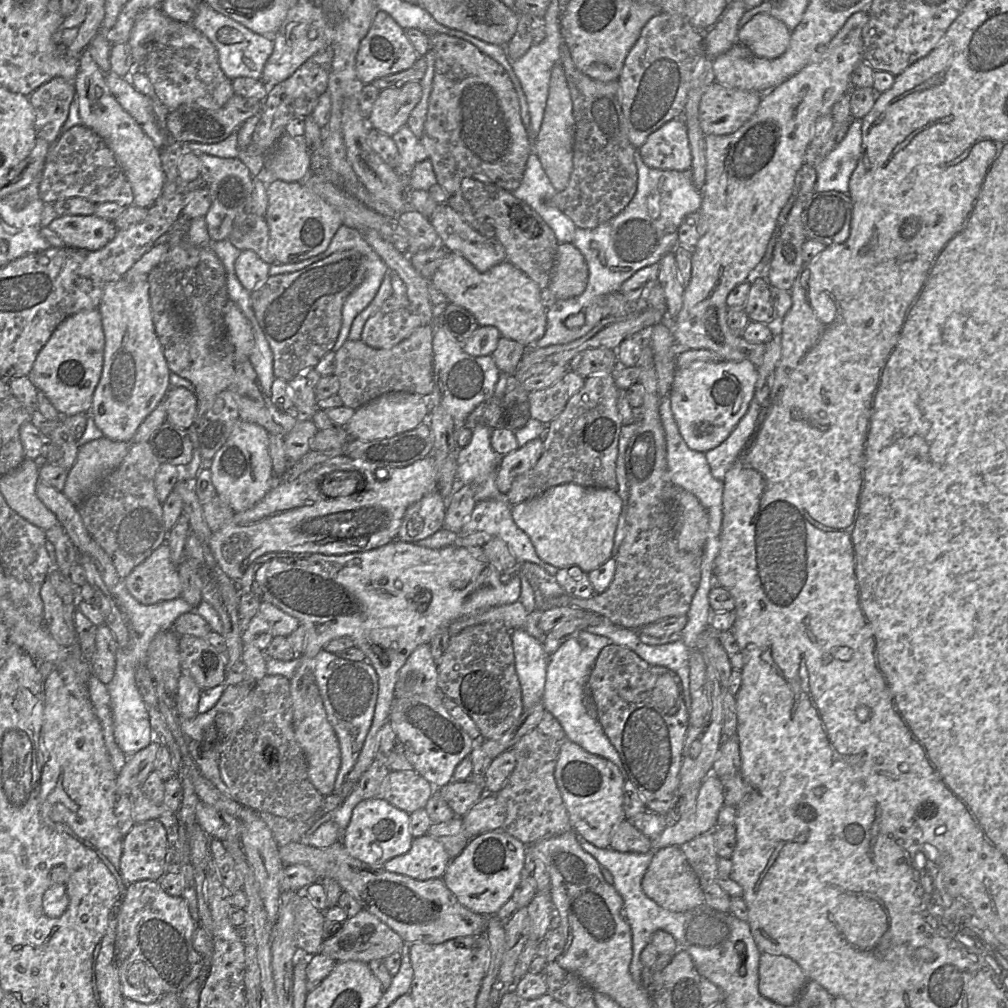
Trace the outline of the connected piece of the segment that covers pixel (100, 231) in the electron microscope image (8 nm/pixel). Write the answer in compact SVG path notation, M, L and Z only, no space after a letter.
M59 216L48 226L65 243L66 247L97 251L105 247L113 240L117 233L117 228L110 220L90 216Z

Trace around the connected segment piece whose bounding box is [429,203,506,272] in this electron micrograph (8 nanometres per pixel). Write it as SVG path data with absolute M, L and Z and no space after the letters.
M447 203L438 204L429 221L440 237L440 245L464 257L478 271L486 272L506 261L505 249L496 238L482 236Z

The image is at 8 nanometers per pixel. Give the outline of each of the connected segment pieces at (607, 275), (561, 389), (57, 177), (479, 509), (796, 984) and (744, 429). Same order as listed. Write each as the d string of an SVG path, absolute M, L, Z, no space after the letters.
M635 149L634 161L637 168L637 190L630 203L616 216L593 229L576 227L574 222L566 216L558 207L553 206L553 198L558 193L545 173L540 159L536 153L531 152L528 157L525 171L520 186L511 193L518 199L528 204L536 211L546 224L553 230L559 243L573 243L582 253L588 266L588 283L585 291L574 298L562 300L563 302L580 302L584 305L583 313L587 319L579 329L583 329L588 323L599 323L603 318L604 301L608 294L619 292L622 284L638 270L659 263L662 257L669 251L673 251L678 244L678 228L685 216L700 210L702 193L692 180L692 170L659 170L648 167L642 161L639 149Z
M568 370L555 384L529 393L530 418L549 425L564 410L569 399L584 385L585 378Z
M83 124L61 133L50 145L41 173L39 197L45 204L74 197L94 204L115 202L124 208L134 204L131 185L113 152L96 132Z
M507 498L478 501L458 537L479 531L502 539L519 563L535 563L552 576L558 572L557 567L546 563L537 555L530 537L516 525L512 517L512 505Z
M761 953L758 990L766 999L782 1006L796 1004L808 981L800 966L783 955Z
M752 398L747 412L738 422L728 438L719 446L707 451L705 457L714 478L724 481L739 453L753 433L761 406Z

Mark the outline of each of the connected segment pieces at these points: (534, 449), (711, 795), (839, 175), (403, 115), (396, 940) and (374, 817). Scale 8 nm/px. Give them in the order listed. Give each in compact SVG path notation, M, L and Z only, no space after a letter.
M539 437L502 456L495 483L498 491L506 495L515 478L533 468L542 452L543 437Z
M711 773L703 781L697 795L694 811L687 817L677 817L655 839L651 839L651 850L666 846L681 846L685 842L713 831L721 808L725 805L723 787L719 778Z
M851 115L851 123L843 140L816 166L817 179L814 186L816 192L838 191L849 192L850 177L857 166L861 152L862 119L854 119Z
M409 81L380 90L367 116L369 127L392 136L407 120L422 95L420 81Z
M363 908L356 915L348 917L332 936L322 942L319 953L337 962L357 960L368 964L371 960L385 959L396 951L400 952L403 943L403 939L394 930Z
M381 797L362 800L354 807L350 822L343 831L343 845L352 857L369 865L382 866L411 848L413 837L409 830L409 819L410 814Z

